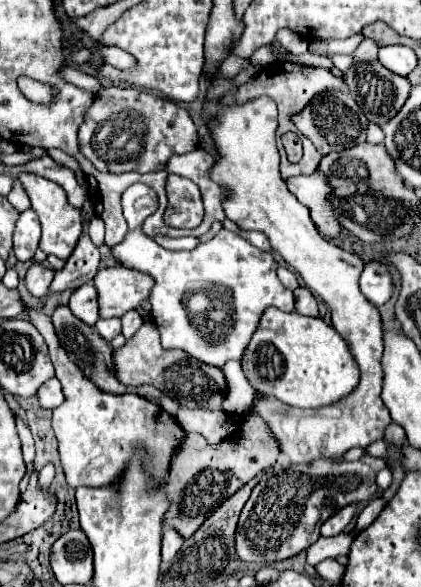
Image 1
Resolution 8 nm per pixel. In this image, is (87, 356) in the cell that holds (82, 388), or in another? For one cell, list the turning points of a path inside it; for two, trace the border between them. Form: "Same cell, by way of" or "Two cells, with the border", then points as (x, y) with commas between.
Two cells, with the border (51, 318), (59, 342), (66, 350), (68, 357), (82, 371), (86, 379), (92, 381), (98, 389), (114, 395), (138, 394), (152, 400)

